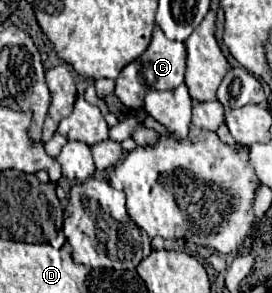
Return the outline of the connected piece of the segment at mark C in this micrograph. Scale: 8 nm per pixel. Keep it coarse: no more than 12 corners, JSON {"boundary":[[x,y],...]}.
{"boundary":[[153,29],[147,51],[115,79],[125,113],[143,109],[153,89],[175,89],[185,45]]}

